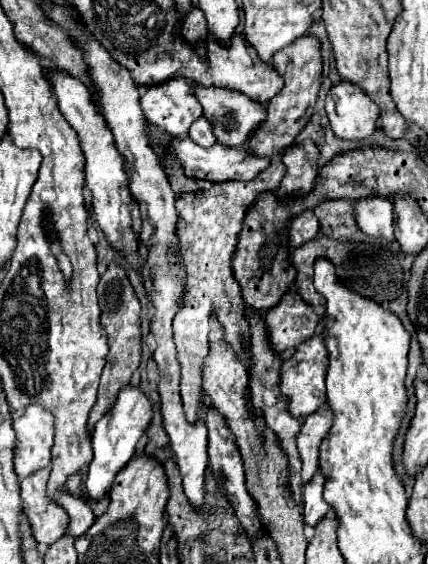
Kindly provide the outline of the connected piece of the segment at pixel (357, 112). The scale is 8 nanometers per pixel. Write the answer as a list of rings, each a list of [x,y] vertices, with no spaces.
[[[346,80],[330,88],[326,114],[334,134],[342,140],[364,140],[378,130],[378,106]]]

